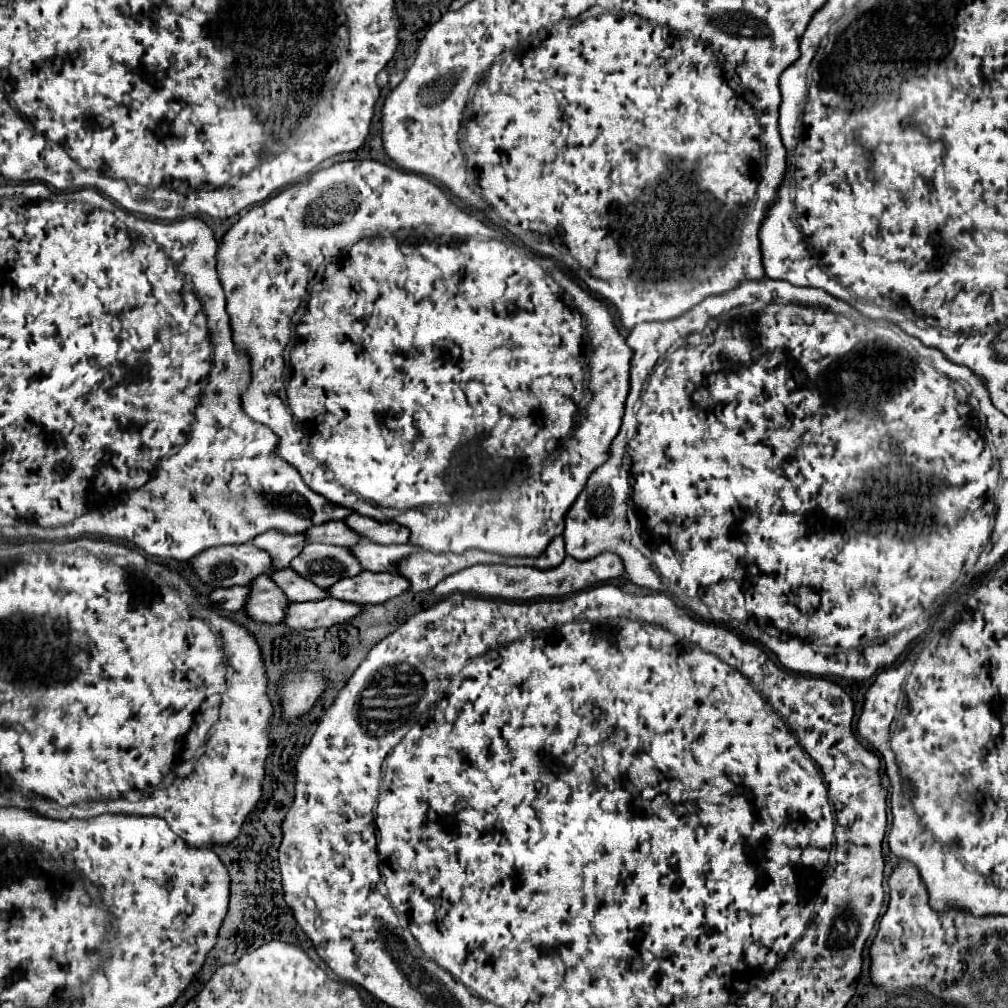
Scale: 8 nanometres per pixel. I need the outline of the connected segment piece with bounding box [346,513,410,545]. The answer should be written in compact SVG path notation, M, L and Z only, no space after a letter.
M352 513L346 523L354 531L360 531L360 535L370 539L372 543L388 545L388 543L408 543L410 541L410 531L406 527L400 527L398 523L380 523L376 519L370 519L358 513Z

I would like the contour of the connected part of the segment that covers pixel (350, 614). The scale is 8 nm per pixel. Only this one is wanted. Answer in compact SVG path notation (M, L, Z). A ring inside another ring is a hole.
M334 597L310 601L310 603L292 603L288 607L286 625L290 629L318 629L318 627L334 627L338 623L348 623L356 615L362 613L362 605L340 601Z

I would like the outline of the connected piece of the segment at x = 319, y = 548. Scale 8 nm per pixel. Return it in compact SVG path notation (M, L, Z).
M308 543L290 567L302 577L318 583L318 587L332 587L332 583L342 577L354 577L362 571L360 561L350 549L324 543Z

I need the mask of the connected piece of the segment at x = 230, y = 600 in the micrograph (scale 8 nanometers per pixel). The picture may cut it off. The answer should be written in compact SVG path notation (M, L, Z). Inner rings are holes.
M230 587L230 589L214 589L210 599L220 603L222 609L226 611L240 611L244 609L246 601L250 597L250 587Z

